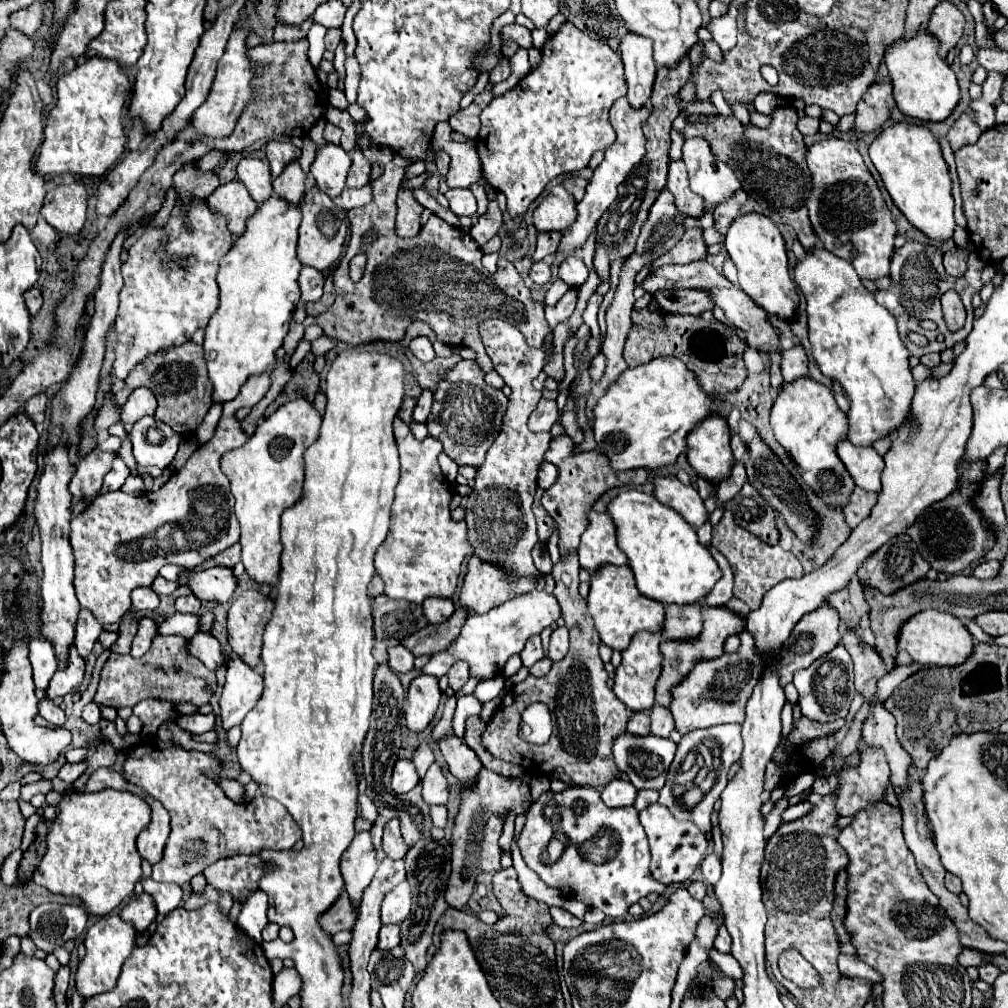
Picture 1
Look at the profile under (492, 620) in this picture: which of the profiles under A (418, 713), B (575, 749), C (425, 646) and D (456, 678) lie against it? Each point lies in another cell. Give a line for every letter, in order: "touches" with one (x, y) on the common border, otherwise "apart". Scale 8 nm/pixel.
A: touches (431, 675)
B: touches (558, 603)
C: touches (453, 638)
D: touches (463, 661)

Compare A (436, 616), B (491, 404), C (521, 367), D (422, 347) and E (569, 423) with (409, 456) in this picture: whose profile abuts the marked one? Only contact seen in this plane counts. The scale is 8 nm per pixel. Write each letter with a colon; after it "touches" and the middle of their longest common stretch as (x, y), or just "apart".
A: touches (436, 596)
B: touches (437, 439)
C: touches (467, 538)
D: apart
E: apart

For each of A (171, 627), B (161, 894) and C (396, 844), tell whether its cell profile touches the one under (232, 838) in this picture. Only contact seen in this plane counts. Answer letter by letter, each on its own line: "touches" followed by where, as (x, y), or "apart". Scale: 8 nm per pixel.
A: apart
B: touches (166, 881)
C: apart

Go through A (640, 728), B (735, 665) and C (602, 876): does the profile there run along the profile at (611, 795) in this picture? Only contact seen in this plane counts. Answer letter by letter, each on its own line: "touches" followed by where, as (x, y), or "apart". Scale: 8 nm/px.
A: apart
B: apart
C: touches (612, 807)

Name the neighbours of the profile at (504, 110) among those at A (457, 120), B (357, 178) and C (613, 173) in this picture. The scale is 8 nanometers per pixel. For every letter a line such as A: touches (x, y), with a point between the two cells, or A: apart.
A: touches (480, 119)
B: apart
C: touches (611, 124)

